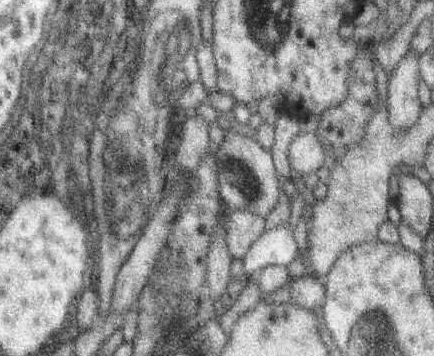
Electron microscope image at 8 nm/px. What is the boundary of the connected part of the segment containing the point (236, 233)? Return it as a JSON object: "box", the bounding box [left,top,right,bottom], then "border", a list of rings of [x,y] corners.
{"box":[222,208,264,259],"border":[[[225,208],[222,226],[225,229],[225,246],[231,259],[241,259],[251,243],[264,232],[264,217],[253,215],[243,208]]]}

